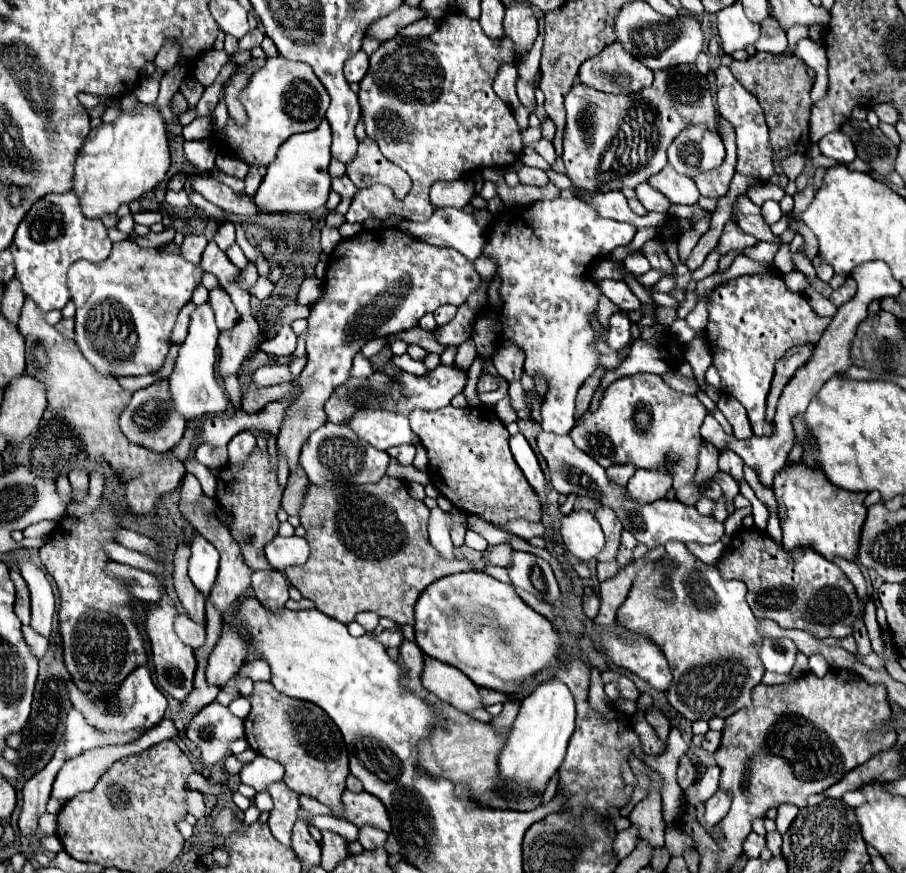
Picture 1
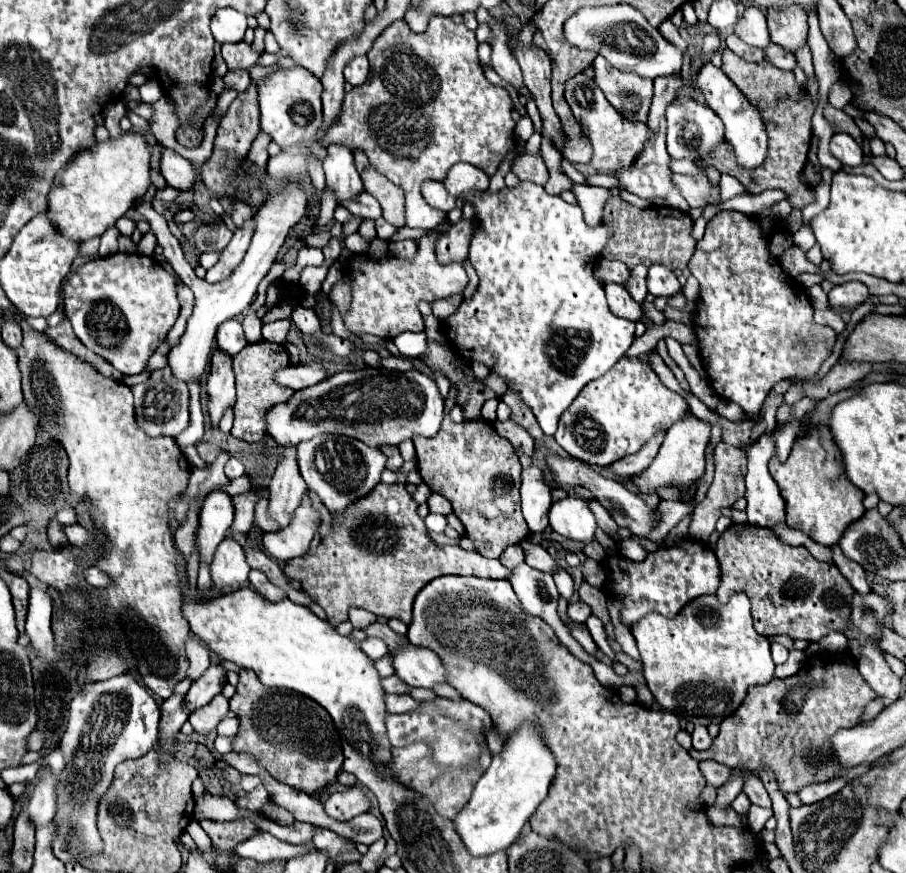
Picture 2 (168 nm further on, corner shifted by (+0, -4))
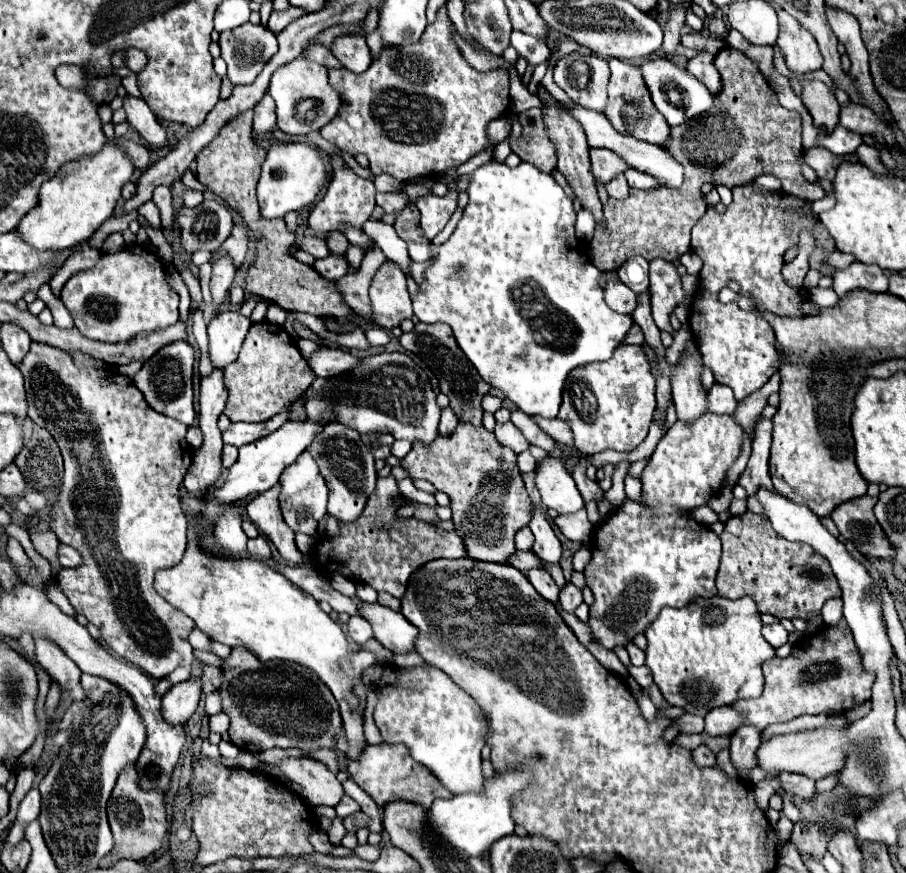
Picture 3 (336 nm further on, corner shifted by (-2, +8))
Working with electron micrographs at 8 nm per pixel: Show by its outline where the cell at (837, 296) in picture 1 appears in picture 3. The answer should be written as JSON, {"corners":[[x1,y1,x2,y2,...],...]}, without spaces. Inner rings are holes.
{"corners":[[852,262,846,270,836,270,832,276,834,292,844,298,848,292,862,288,870,292,886,292,888,290,888,276,876,264,862,264]]}

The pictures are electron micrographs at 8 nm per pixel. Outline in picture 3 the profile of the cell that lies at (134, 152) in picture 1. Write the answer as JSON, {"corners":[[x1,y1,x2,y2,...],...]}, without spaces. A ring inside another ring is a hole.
{"corners":[[108,140,96,156,70,160,52,180,42,184,38,206,20,220,18,232,38,250,66,250,86,242,112,216,114,206,122,196,122,186,132,180,134,172,134,160,126,150]]}

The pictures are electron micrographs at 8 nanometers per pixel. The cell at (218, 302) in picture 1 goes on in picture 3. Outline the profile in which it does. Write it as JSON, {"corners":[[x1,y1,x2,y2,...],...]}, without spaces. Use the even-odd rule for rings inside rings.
{"corners":[[220,312,214,316,214,320,208,324,208,350,214,368,224,368,236,360,250,326,250,318,242,316,240,312]]}

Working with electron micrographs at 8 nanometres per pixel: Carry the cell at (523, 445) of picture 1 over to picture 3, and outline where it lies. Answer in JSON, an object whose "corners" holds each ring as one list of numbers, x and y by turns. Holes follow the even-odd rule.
{"corners":[[534,506,534,516,532,516,528,526,536,538,532,552,536,556,540,556,544,562,558,562,562,556,562,546,560,546,560,540,556,538,554,530,552,530,548,518,544,516,542,508]]}

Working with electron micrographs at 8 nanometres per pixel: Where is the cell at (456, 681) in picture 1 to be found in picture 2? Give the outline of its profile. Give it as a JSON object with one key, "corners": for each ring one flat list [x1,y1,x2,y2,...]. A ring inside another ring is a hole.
{"corners":[[406,644,400,646,394,654,390,652,390,658,396,676,408,686,434,688,436,682,446,682,446,670,442,668,442,662,428,648]]}

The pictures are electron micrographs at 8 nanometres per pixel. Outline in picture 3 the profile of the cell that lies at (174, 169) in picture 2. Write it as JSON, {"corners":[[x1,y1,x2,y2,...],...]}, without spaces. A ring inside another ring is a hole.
{"corners":[[126,96,124,98,124,108,126,108,126,118,128,122,140,132,140,136,154,148,164,148,166,146,166,132,156,120,154,112,148,108,148,104,140,98]]}

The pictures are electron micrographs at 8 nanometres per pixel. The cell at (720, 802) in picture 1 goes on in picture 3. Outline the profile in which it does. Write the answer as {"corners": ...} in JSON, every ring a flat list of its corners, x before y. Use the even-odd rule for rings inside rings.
{"corners":[[740,726,732,734,730,758,736,770,750,770,756,766,756,748,760,746,760,730,754,726]]}

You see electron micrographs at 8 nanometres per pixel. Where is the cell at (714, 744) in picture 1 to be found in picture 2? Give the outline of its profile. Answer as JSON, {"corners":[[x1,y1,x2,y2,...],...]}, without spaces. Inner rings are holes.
{"corners":[[696,726,696,728,694,728,694,732,692,732,692,744,694,744,696,750,706,750,706,748,710,748,712,738,710,738,706,726]]}

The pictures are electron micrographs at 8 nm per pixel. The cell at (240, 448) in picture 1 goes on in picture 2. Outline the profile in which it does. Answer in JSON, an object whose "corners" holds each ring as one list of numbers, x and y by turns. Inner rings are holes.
{"corners":[[232,456,226,464,226,476,228,478,238,478,238,476,244,476,244,464,240,462,238,456]]}

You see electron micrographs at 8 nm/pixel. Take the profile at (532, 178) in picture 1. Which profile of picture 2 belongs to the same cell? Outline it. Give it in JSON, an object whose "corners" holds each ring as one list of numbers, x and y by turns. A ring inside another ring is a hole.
{"corners":[[540,152,518,156,512,162,512,172,520,180,530,180,536,184,546,184,546,180,548,180,548,170,546,170,546,164,544,164]]}

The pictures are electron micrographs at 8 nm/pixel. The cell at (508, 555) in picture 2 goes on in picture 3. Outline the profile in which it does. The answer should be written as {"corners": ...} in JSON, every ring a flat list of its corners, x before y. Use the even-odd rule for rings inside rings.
{"corners":[[522,528,518,534,516,534,516,548,518,550,530,550,534,544,534,536,530,532,530,528]]}

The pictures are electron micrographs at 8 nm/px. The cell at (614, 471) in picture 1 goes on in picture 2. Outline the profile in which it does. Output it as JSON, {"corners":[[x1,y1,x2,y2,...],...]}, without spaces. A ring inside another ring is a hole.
{"corners":[[660,430,658,434,654,434,654,436,648,440,648,444,642,446,640,452,636,452,634,456,626,456,626,458,614,462,614,464,612,464,614,474,616,474,618,478,624,478,624,480,626,480,626,478,632,478,632,476,644,472,644,470,650,466,650,462,654,460,654,456,658,454,658,448,660,448,664,436,666,436,666,430,664,430,664,432]]}

